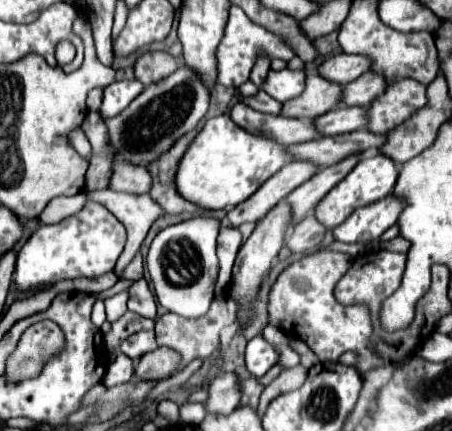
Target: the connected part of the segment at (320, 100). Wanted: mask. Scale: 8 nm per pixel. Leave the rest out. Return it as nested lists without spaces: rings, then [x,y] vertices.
[[[307,74],[307,88],[303,90],[301,98],[293,98],[293,102],[283,102],[285,110],[281,116],[289,118],[317,118],[333,108],[339,106],[343,86],[333,84],[319,74]]]

